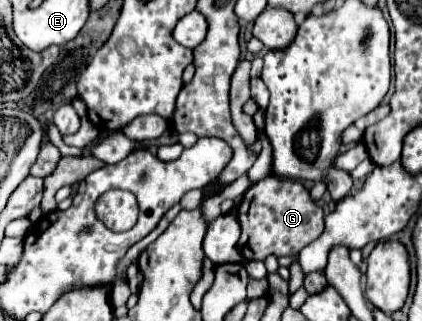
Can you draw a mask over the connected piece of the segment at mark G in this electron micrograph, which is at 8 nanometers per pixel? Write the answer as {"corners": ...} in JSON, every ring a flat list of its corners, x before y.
{"corners":[[269,173,265,179,253,183,241,199,237,209,241,223,241,243,245,243,245,259,265,261,269,255,295,255,305,245,323,233,323,209,311,199,301,181,281,179]]}

